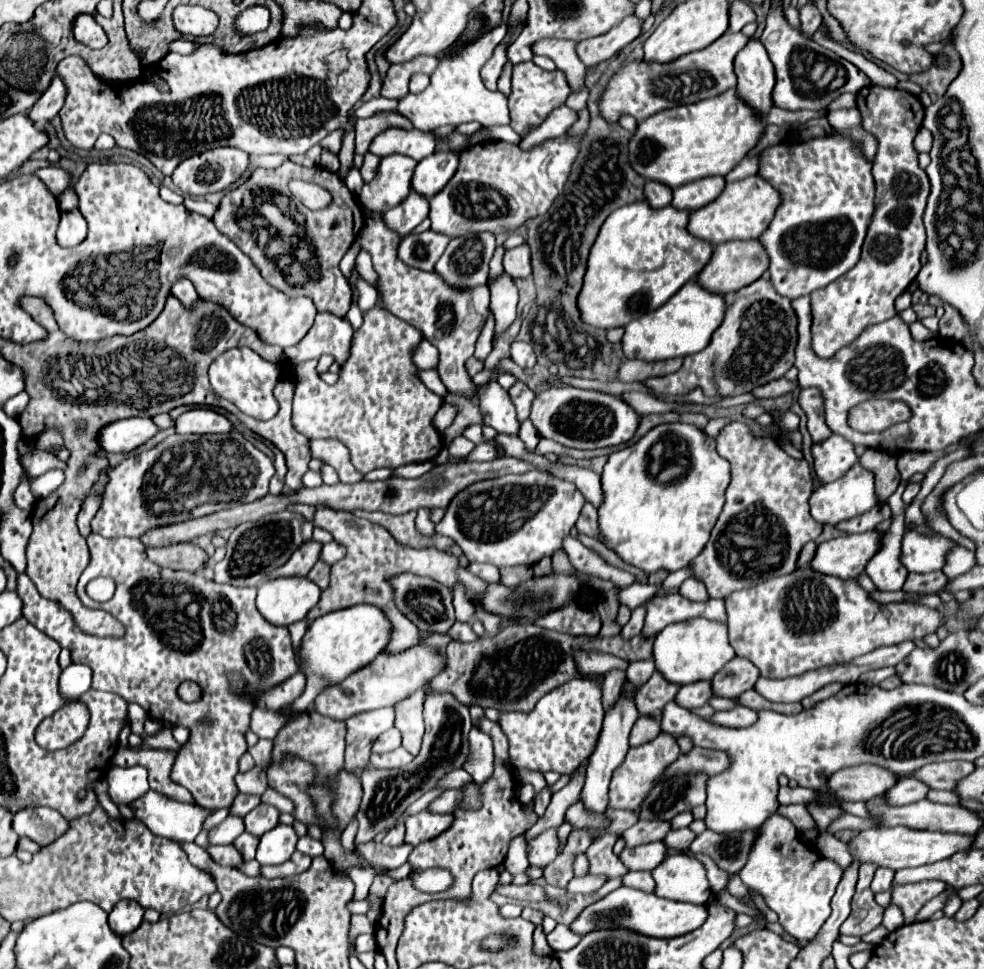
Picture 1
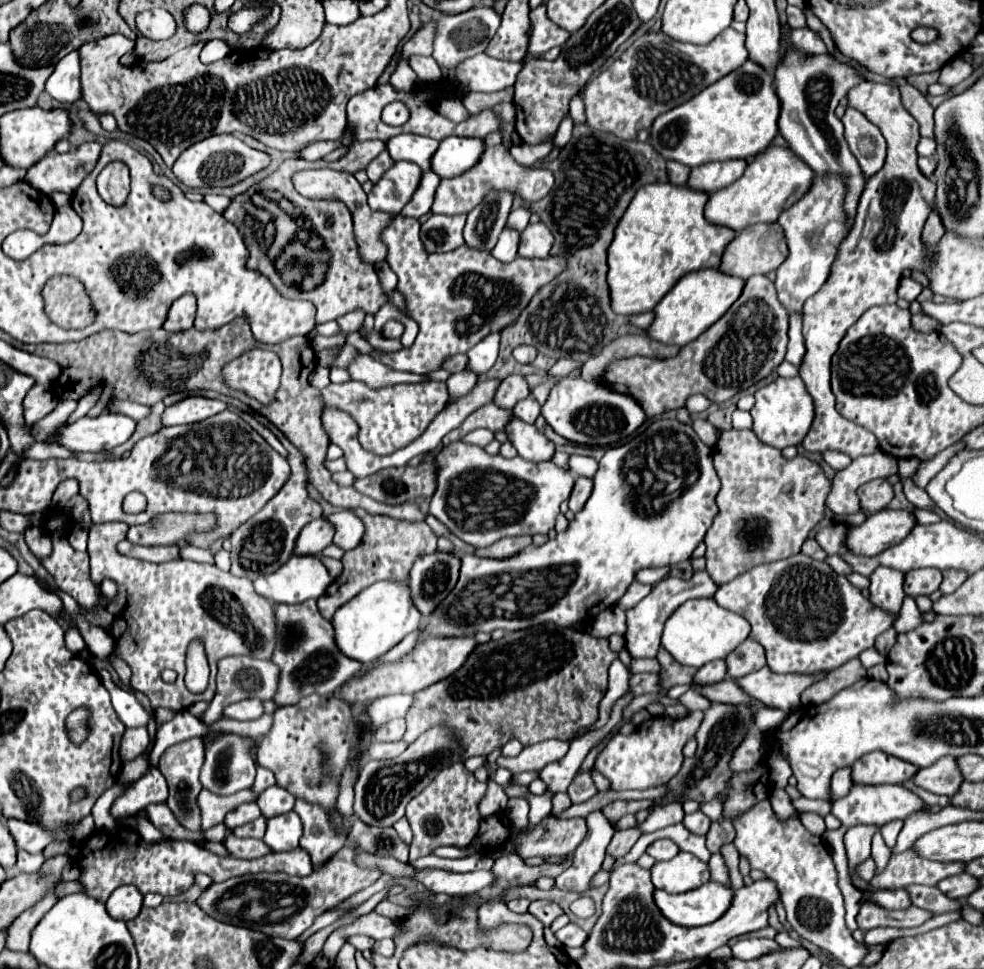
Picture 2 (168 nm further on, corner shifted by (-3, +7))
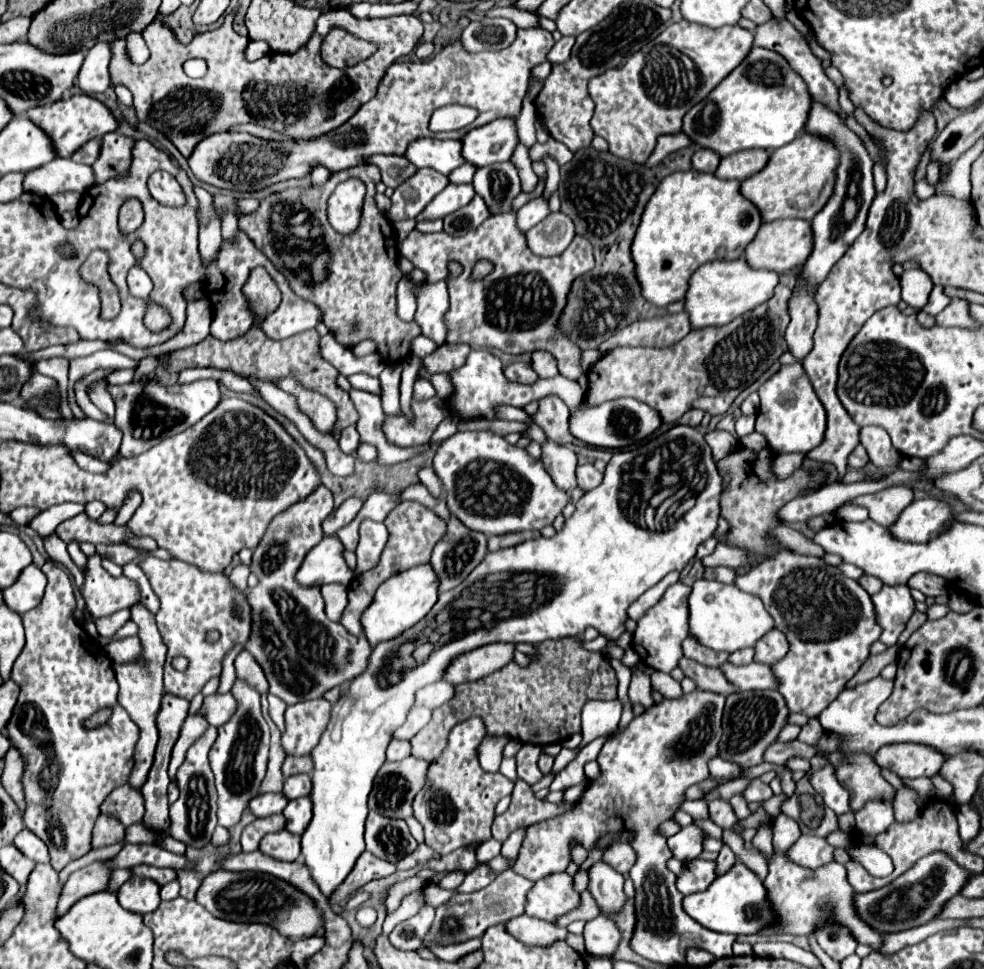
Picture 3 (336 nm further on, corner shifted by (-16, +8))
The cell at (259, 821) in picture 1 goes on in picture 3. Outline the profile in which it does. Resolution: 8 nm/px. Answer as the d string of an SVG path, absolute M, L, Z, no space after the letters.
M294 774L284 780L284 794L294 800L300 796L308 796L312 790L312 778L310 774Z

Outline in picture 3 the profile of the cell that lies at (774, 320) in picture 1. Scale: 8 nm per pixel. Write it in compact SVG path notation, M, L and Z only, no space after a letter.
M784 284L776 286L776 294L768 304L762 304L760 308L754 308L752 312L744 314L742 318L732 320L726 326L710 326L692 330L684 340L676 342L674 346L666 348L614 348L612 352L606 352L590 370L588 370L588 392L584 398L584 406L598 406L608 400L616 398L636 398L640 402L646 402L650 408L654 408L664 422L676 422L686 410L698 408L708 412L710 416L724 414L734 398L750 386L764 370L768 370L780 354L788 352L788 346L784 344L784 330L790 322L788 316L788 300L792 296L792 290Z

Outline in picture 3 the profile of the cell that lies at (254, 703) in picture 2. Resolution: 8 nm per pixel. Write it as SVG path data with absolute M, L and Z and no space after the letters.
M228 692L228 694L206 696L202 708L196 714L204 716L210 722L210 726L220 728L220 726L224 726L232 718L234 710L236 710L236 700L232 700L232 696Z

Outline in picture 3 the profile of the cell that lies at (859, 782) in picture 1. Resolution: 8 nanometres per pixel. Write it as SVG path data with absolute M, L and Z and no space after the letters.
M888 744L874 754L878 766L886 766L900 778L932 778L940 772L946 756L924 744Z

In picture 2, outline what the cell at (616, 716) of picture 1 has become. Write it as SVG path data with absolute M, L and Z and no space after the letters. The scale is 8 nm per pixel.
M591 811L585 817L585 821L587 821L587 835L575 849L573 867L569 867L555 879L559 889L569 889L569 891L589 889L589 881L599 871L605 859L607 845L615 833L611 823L601 811Z

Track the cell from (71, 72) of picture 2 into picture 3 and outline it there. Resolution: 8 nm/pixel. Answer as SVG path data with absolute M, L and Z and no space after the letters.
M100 42L86 54L86 60L78 74L78 86L84 92L88 92L88 94L104 92L106 88L110 88L110 84L112 84L110 72L108 72L110 58L112 58L110 42Z

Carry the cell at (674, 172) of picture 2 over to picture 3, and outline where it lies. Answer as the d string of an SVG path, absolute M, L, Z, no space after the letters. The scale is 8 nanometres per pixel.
M696 148L692 156L692 168L698 172L716 172L720 164L718 152L712 152L710 148Z

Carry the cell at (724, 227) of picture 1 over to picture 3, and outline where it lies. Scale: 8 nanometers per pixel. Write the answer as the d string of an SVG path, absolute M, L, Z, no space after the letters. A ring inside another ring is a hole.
M802 132L800 136L796 136L796 140L792 140L792 144L774 150L766 168L746 178L740 192L760 208L764 222L772 222L778 218L804 218L810 222L834 192L838 164L840 152L836 150L832 140L822 140L822 136ZM798 198L806 198L806 202L810 204L796 204Z

